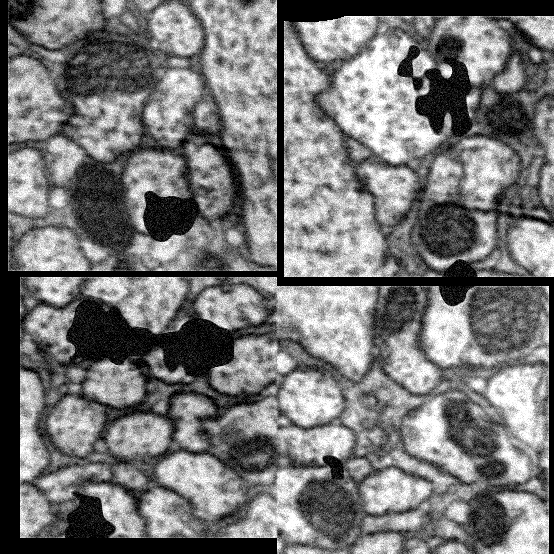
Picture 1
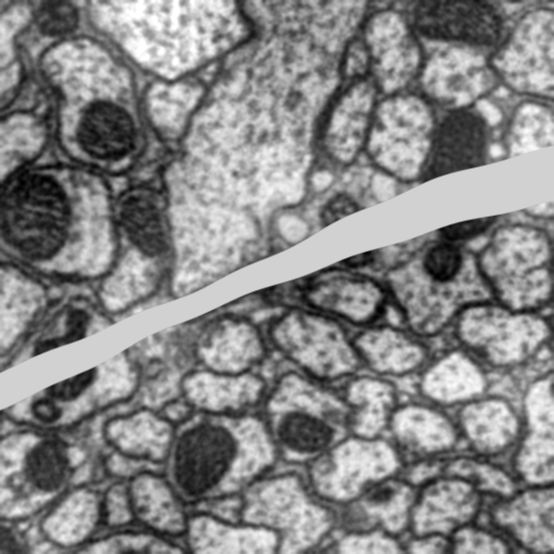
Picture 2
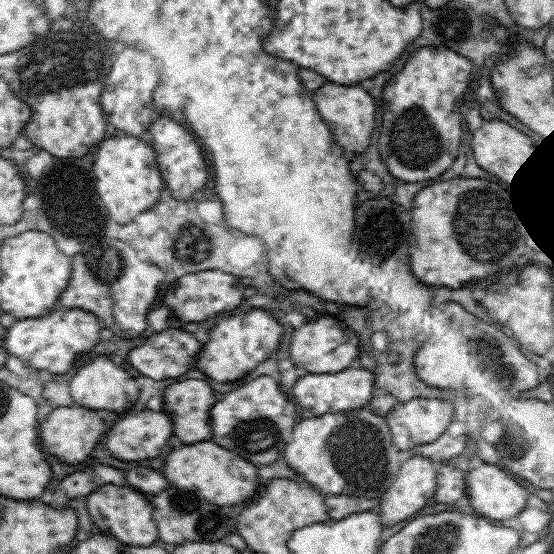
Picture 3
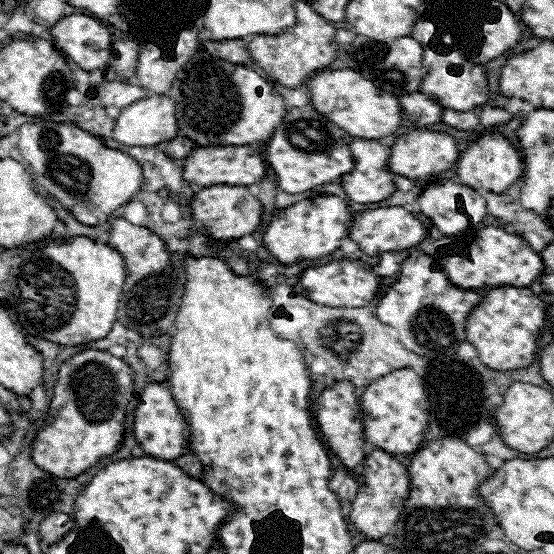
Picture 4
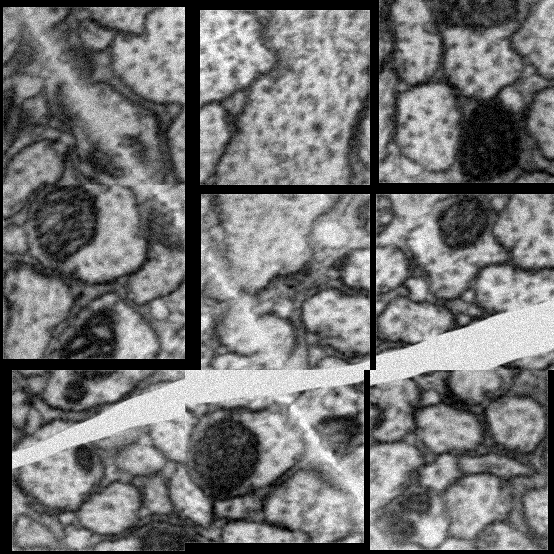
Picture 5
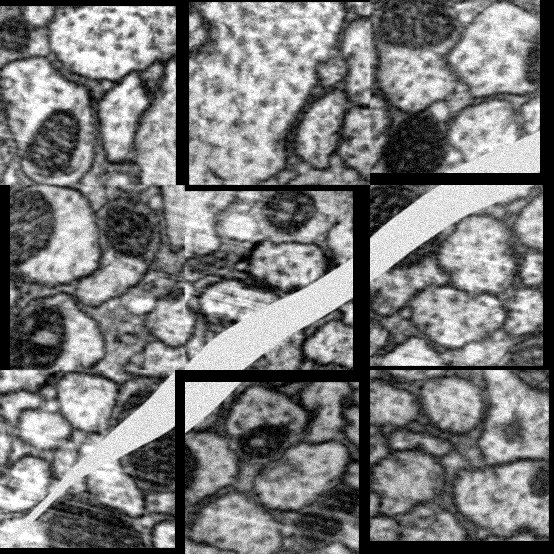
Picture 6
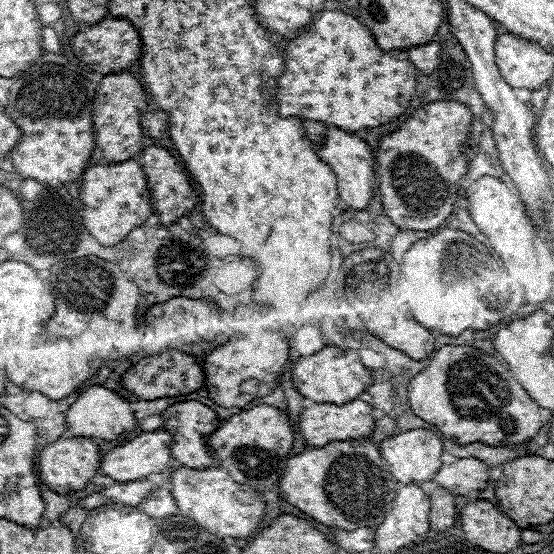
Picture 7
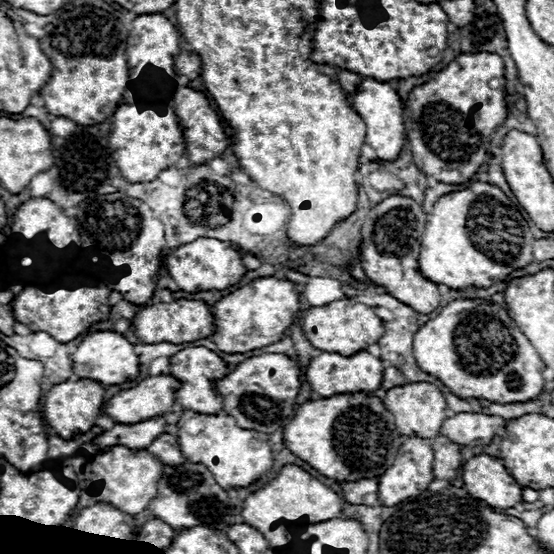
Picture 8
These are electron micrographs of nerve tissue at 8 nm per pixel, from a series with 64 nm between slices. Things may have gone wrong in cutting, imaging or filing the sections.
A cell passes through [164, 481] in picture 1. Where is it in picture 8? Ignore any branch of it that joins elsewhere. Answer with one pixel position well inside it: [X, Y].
[237, 459]

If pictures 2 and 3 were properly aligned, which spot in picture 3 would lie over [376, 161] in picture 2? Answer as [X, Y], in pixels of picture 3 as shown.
[151, 201]

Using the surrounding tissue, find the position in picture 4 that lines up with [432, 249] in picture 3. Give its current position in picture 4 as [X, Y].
[102, 280]

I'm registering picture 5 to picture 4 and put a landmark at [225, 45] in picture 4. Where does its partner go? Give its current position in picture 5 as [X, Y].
[244, 508]

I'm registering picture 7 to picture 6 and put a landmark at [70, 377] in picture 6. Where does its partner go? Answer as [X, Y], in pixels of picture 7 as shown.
[424, 433]

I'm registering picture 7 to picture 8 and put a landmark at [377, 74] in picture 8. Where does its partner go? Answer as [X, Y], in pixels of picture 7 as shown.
[346, 127]

